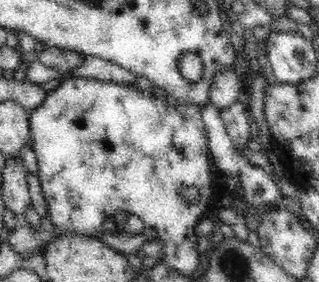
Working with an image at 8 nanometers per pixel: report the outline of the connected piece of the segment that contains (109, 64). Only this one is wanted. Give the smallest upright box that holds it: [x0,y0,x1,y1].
[70,56,136,87]

